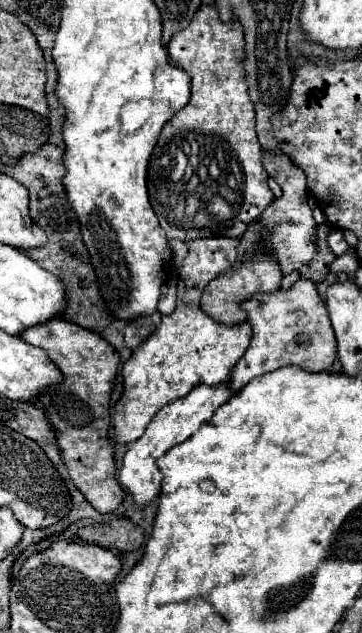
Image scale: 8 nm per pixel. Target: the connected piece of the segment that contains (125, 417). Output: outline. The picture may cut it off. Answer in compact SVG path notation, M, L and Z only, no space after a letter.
M206 237L186 241L186 245L188 255L182 261L176 309L170 315L162 315L156 331L144 343L140 343L140 347L122 367L124 393L114 409L114 437L120 443L136 441L152 417L168 401L184 397L194 385L224 383L232 367L244 355L244 349L250 345L252 329L247 322L226 327L200 309L200 295L204 287L234 265L238 239Z

